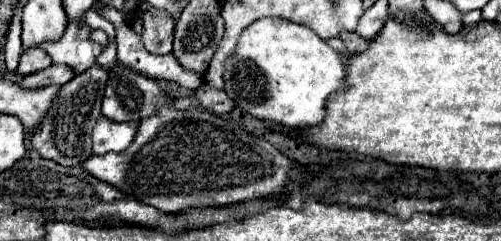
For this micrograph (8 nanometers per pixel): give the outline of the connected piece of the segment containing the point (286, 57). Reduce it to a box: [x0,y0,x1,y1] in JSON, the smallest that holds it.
[223,19,347,129]

